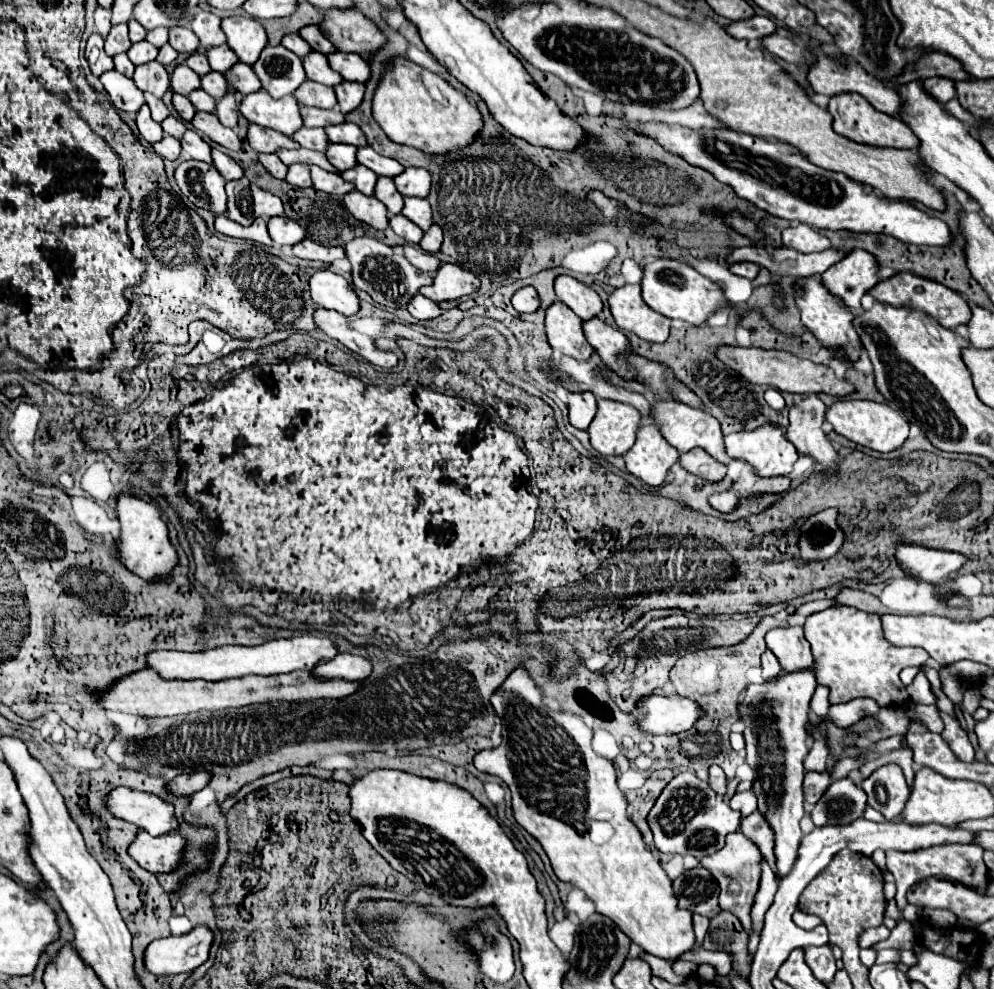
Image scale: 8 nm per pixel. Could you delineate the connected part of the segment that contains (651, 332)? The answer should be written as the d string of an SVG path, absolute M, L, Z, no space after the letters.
M638 284L616 288L610 294L608 304L620 330L630 330L648 342L664 342L668 338L670 320L658 312L652 312L652 308L644 304Z

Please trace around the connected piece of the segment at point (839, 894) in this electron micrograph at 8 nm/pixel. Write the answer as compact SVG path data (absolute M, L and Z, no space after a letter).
M844 850L844 852L838 852L838 854L834 856L834 860L828 864L828 868L824 868L820 874L816 874L816 878L804 888L804 892L800 894L798 910L806 912L806 914L816 914L816 916L820 916L822 920L826 920L826 926L828 926L828 922L834 922L834 926L856 926L856 938L858 938L866 928L876 928L876 926L880 926L882 920L884 920L884 906L886 906L886 900L884 900L884 894L882 894L882 886L884 886L882 872L880 872L880 868L872 862L872 858L868 858L868 856L864 856L864 854L856 854L856 852L848 852L848 850Z

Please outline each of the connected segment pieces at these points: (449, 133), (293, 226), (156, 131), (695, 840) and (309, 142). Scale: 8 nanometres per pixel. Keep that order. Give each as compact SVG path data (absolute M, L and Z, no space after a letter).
M394 58L392 64L394 66L388 66L372 100L374 120L392 142L412 146L424 154L446 156L470 146L480 136L484 126L480 110L470 106L468 98L454 90L444 78L406 58Z
M286 216L270 218L268 220L268 232L276 244L288 244L288 246L294 246L306 238L304 228Z
M142 106L140 112L138 112L138 118L136 118L136 124L138 124L138 130L142 134L142 138L150 144L154 142L160 142L164 138L164 130L158 122L154 122L150 118L150 108L148 106Z
M680 772L668 788L662 790L652 812L648 814L648 824L654 832L656 848L664 854L690 854L694 858L704 858L718 852L726 844L730 832L740 828L740 812L734 812L722 796L718 796L708 782L700 780L694 772Z
M300 128L294 136L292 136L302 148L310 148L310 150L320 150L324 152L330 144L326 132L322 128Z

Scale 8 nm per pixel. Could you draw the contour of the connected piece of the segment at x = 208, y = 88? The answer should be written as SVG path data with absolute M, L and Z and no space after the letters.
M210 72L202 76L202 90L208 92L214 100L220 100L220 96L228 94L228 84L220 72Z

